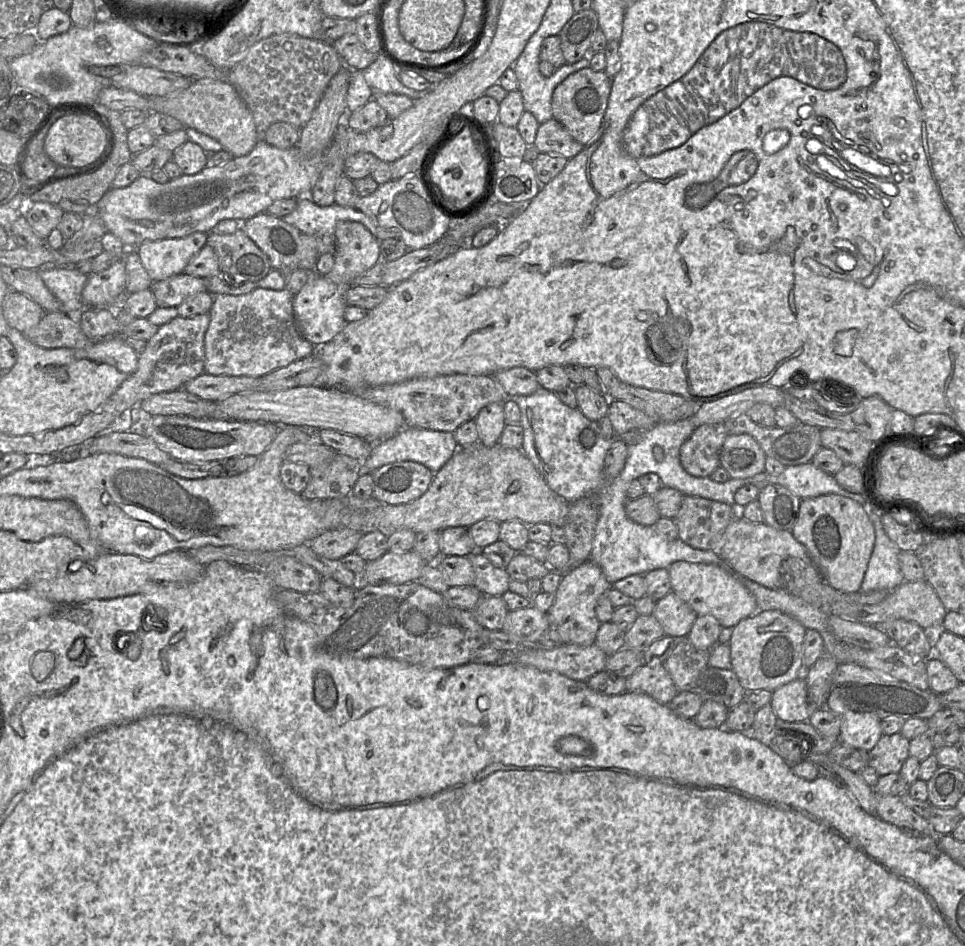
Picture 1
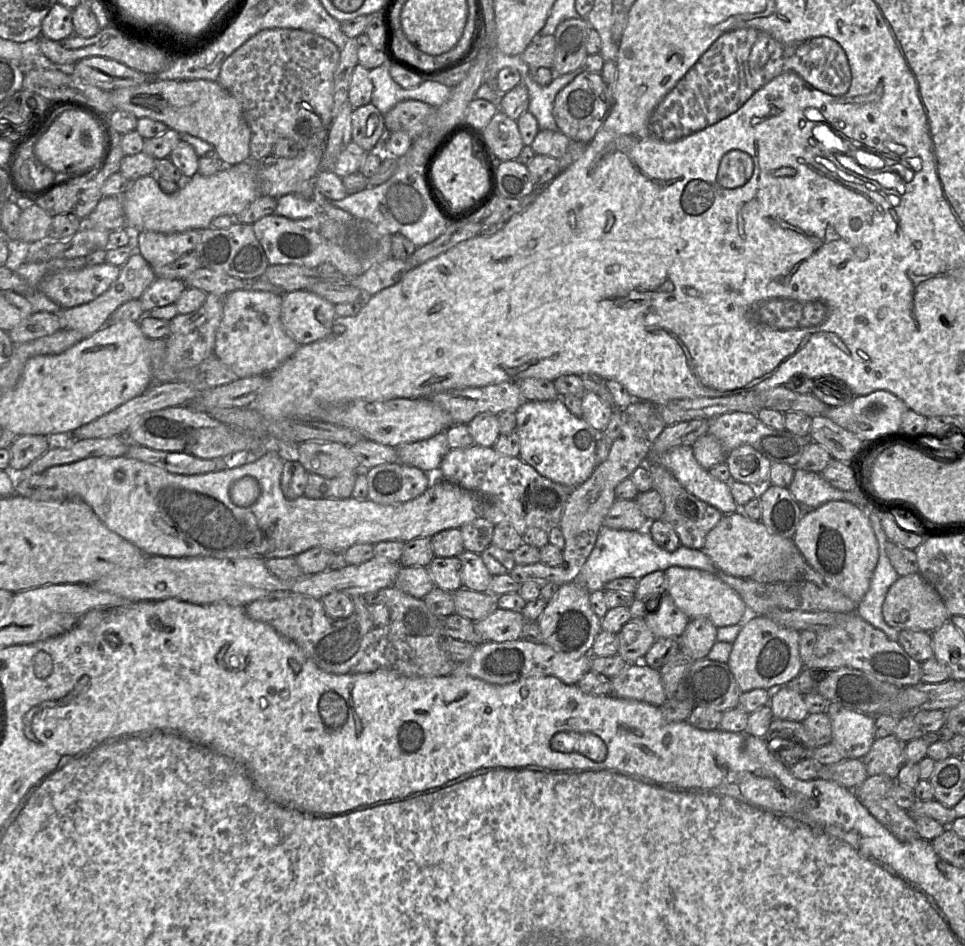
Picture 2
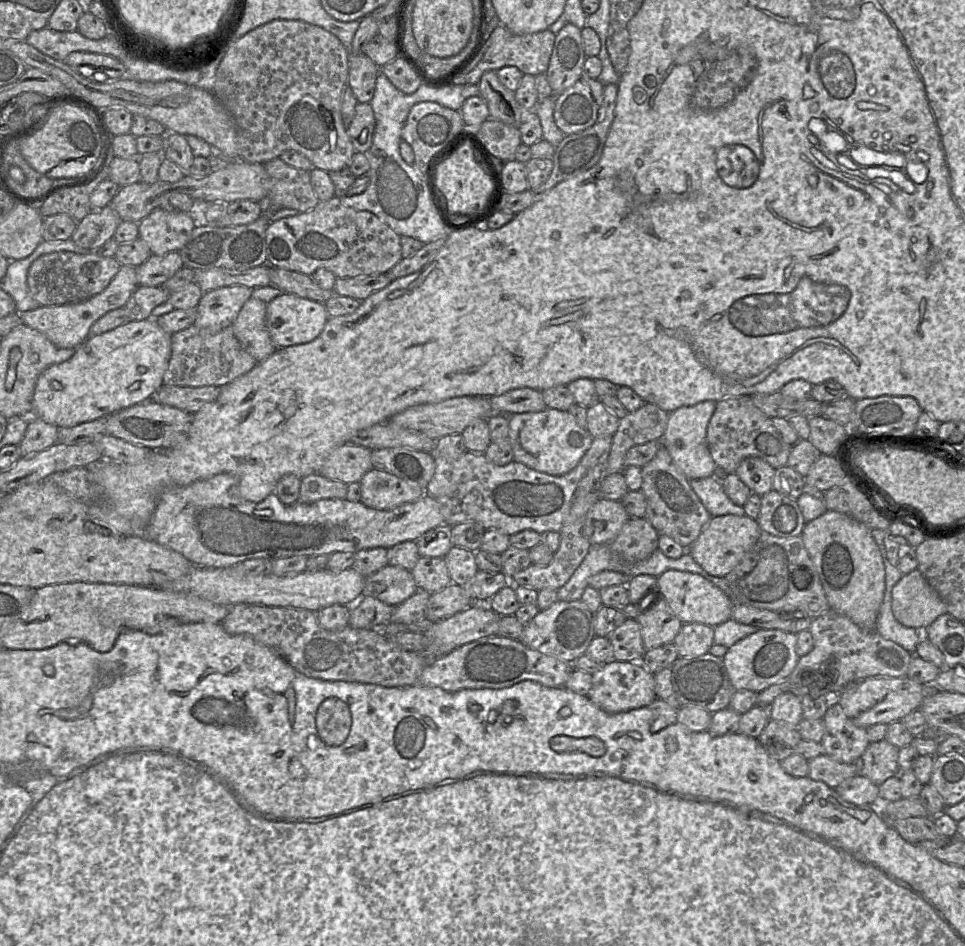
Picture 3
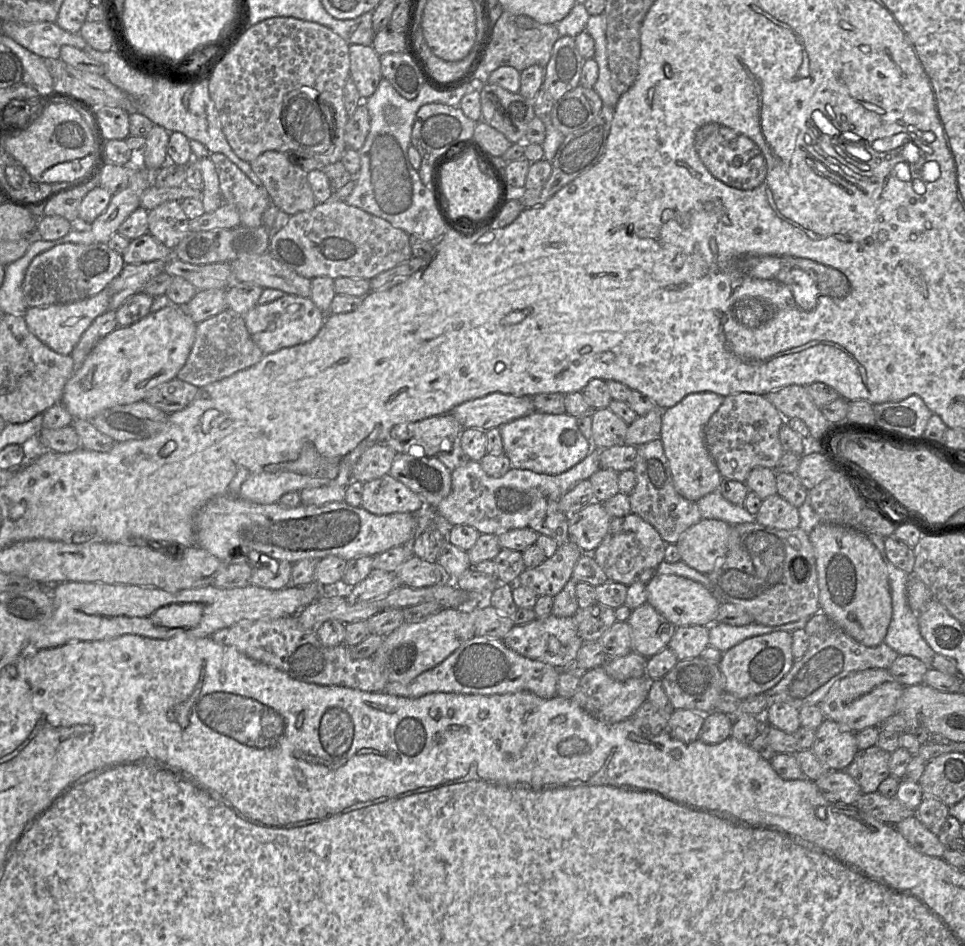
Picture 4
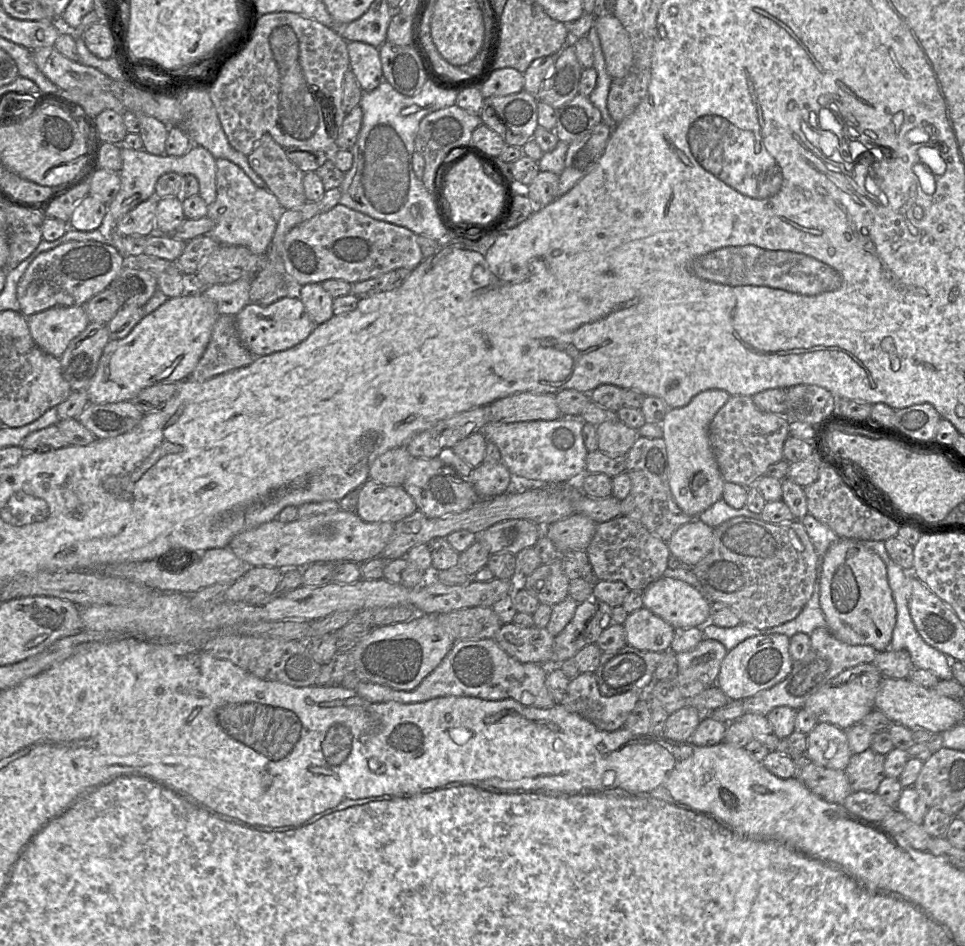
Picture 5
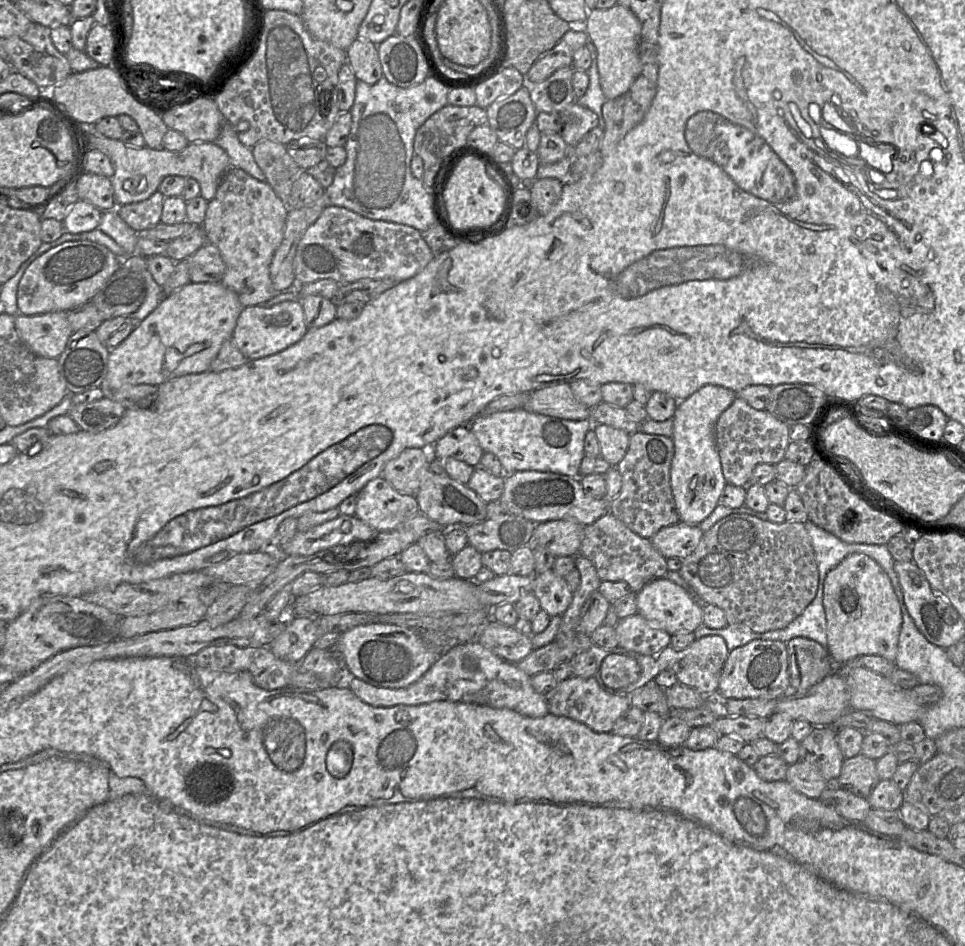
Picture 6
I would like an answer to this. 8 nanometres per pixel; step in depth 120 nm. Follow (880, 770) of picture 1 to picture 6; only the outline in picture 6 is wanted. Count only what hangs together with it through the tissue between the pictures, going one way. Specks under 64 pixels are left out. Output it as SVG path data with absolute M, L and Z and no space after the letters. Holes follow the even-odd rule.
M859 753L844 759L835 784L857 796L867 798L879 780L876 760Z

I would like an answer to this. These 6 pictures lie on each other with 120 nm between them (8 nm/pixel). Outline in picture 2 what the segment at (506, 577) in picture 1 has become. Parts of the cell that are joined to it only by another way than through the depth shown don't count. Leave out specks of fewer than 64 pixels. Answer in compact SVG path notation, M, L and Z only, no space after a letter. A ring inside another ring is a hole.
M464 550L457 557L461 562L462 587L477 592L488 592L492 575L486 568L480 554Z

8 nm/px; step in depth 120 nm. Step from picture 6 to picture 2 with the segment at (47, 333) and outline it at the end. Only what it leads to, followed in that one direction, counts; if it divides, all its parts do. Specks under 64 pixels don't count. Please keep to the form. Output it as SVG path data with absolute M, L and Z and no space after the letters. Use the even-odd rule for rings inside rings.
M133 253L132 256L120 268L118 278L111 284L107 291L96 299L72 308L61 309L57 313L62 329L72 329L81 332L85 338L89 337L102 327L104 327L112 313L122 304L139 299L143 292L156 280L153 268L139 254Z

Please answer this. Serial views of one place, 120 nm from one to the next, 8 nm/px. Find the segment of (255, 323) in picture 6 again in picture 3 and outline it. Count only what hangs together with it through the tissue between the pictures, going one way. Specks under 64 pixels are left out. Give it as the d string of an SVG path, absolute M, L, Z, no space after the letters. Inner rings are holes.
M282 293L266 307L266 326L276 348L314 340L329 318L323 303Z

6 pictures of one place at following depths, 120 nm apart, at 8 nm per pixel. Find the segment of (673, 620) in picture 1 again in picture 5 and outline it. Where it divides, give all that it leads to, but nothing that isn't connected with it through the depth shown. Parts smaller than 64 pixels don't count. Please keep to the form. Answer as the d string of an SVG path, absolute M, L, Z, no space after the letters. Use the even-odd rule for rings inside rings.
M645 607L630 614L623 623L627 644L641 651L669 651L675 629Z

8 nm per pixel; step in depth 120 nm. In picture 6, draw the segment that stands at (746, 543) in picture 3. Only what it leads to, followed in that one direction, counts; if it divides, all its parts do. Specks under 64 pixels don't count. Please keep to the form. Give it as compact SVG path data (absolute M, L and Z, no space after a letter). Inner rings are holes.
M679 522L659 530L650 538L654 548L666 559L684 559L698 546L703 531L699 525L690 525Z

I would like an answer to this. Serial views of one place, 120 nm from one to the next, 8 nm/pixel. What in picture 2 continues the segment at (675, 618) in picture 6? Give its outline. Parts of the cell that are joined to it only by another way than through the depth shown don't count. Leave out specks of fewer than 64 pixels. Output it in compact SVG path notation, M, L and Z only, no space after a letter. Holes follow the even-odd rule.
M673 566L665 571L667 593L675 605L690 619L704 617L716 627L743 623L749 616L749 609L739 594L715 575L697 568Z

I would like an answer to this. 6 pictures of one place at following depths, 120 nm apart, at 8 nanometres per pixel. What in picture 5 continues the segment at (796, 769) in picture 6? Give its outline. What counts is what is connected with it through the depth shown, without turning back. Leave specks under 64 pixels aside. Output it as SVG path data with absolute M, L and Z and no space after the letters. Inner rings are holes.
M806 761L799 765L799 780L814 794L831 803L841 803L851 794L845 770L837 770Z

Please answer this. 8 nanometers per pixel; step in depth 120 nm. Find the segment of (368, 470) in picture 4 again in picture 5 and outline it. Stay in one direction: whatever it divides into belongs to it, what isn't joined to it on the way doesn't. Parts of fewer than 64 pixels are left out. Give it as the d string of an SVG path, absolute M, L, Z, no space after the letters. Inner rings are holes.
M406 447L392 448L373 461L369 478L387 486L403 486L411 459Z

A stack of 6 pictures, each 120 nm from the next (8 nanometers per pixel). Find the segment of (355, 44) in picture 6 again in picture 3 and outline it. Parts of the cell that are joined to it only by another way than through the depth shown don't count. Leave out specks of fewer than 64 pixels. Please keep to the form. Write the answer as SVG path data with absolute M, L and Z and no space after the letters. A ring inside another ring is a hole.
M350 55L347 85L360 103L369 103L374 96L380 68L366 55Z

